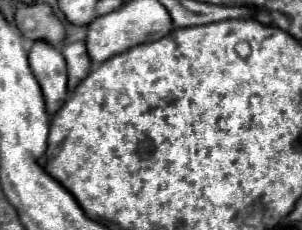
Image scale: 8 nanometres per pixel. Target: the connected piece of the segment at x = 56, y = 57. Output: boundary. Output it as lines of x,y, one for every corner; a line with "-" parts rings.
34,42
28,58
30,58
30,68
42,88
46,112
54,114
66,102
68,96
66,62
60,50
46,42

